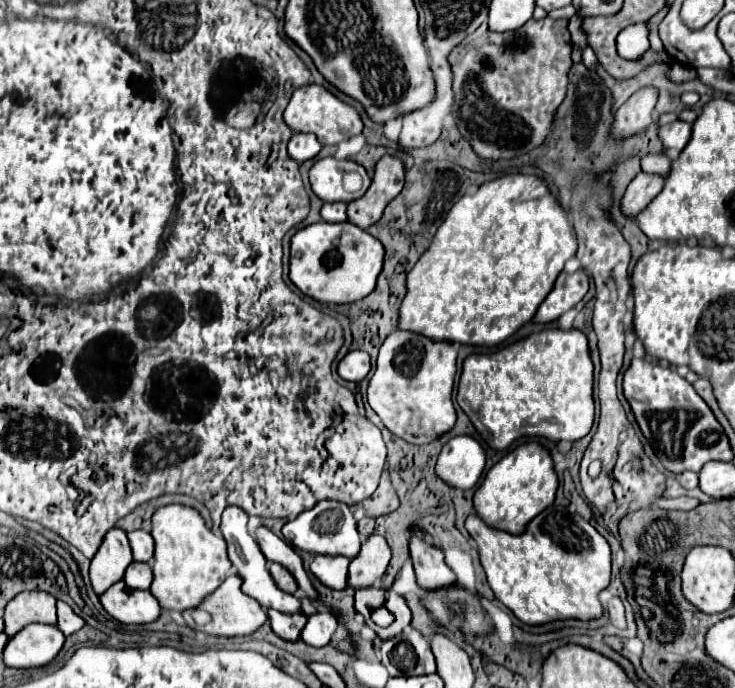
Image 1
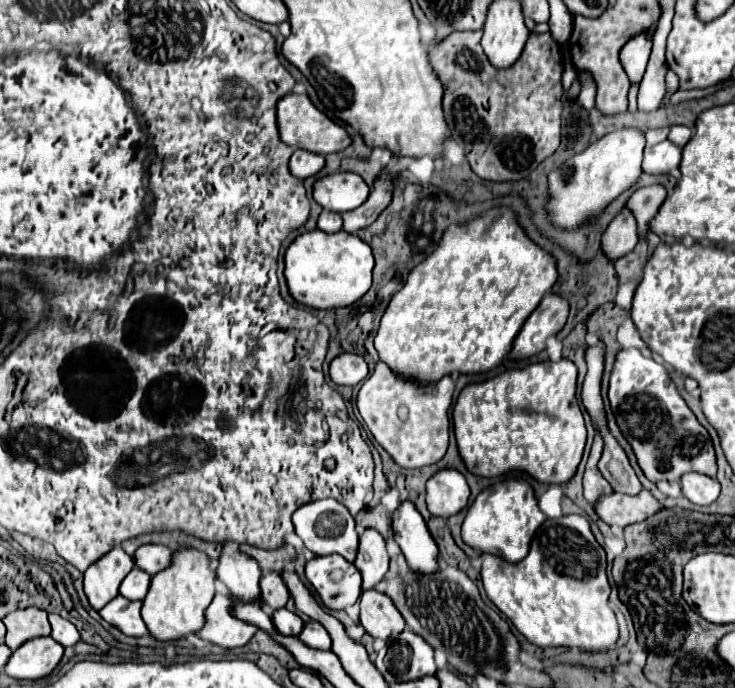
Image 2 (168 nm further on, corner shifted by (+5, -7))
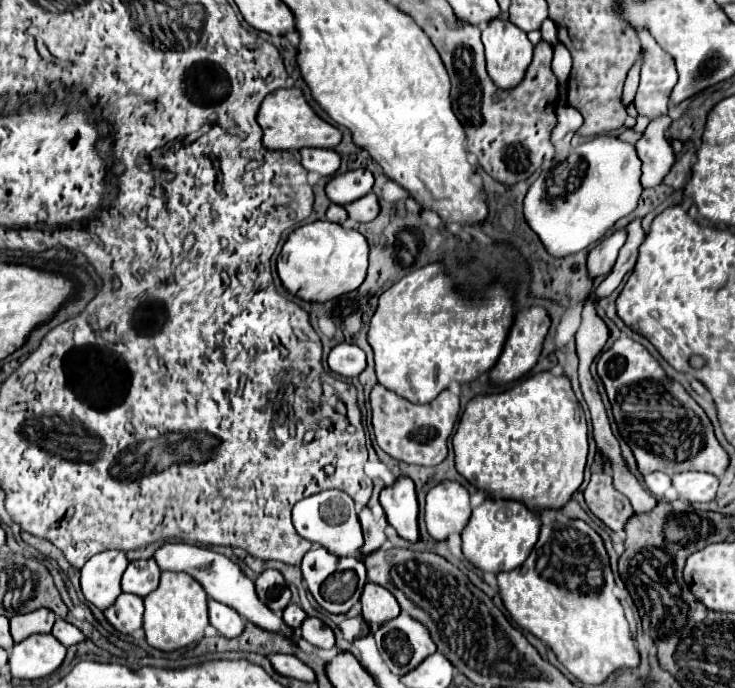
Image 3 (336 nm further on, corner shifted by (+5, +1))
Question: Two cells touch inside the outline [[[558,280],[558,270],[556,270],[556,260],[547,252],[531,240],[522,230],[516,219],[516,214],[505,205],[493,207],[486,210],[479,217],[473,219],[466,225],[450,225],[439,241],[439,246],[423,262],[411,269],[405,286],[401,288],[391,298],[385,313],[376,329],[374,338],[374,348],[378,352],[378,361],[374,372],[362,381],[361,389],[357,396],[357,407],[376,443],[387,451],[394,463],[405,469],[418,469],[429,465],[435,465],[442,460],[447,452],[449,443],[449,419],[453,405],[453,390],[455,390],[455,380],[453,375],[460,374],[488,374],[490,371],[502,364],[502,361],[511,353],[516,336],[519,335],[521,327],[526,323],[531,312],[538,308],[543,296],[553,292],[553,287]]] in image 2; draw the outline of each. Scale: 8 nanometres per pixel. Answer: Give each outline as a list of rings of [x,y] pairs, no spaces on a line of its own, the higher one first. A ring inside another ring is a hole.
[[[505,205],[493,207],[466,225],[450,225],[439,241],[437,249],[427,256],[423,262],[411,269],[411,273],[405,281],[405,286],[392,296],[391,302],[385,309],[374,338],[374,348],[378,352],[378,361],[384,362],[399,379],[420,385],[420,387],[427,387],[430,384],[435,384],[443,377],[452,377],[453,375],[488,374],[500,366],[502,361],[511,353],[515,338],[519,335],[521,327],[526,323],[531,312],[538,308],[543,296],[546,293],[553,292],[557,280],[556,260],[527,236],[517,222],[516,214],[509,207]]]
[[[377,361],[374,372],[362,381],[361,389],[357,396],[357,407],[376,443],[387,451],[394,463],[405,469],[418,469],[435,465],[442,460],[447,452],[449,443],[449,419],[453,405],[453,390],[456,384],[452,377],[443,377],[435,384],[420,387],[399,379],[384,362]]]

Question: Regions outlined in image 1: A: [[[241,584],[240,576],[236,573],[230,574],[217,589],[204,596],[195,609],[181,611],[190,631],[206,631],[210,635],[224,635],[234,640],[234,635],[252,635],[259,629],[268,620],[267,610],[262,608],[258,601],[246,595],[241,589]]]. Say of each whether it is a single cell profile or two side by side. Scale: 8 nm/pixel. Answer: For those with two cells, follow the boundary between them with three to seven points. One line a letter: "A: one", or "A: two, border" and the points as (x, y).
A: one

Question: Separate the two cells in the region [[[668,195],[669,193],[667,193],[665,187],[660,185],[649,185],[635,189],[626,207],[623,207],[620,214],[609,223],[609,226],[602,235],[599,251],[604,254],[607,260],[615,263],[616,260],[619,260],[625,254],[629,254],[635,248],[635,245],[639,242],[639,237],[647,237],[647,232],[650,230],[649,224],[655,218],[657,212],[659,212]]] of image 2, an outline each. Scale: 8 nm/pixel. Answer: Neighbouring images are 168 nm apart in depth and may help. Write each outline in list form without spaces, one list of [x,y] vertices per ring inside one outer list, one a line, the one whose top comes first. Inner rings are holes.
[[[653,185],[635,189],[626,208],[633,213],[639,237],[646,238],[650,230],[650,222],[655,218],[663,202],[668,196],[664,186]]]
[[[623,207],[619,215],[613,219],[602,235],[599,251],[607,260],[616,260],[629,254],[639,242],[637,223],[629,208]]]

